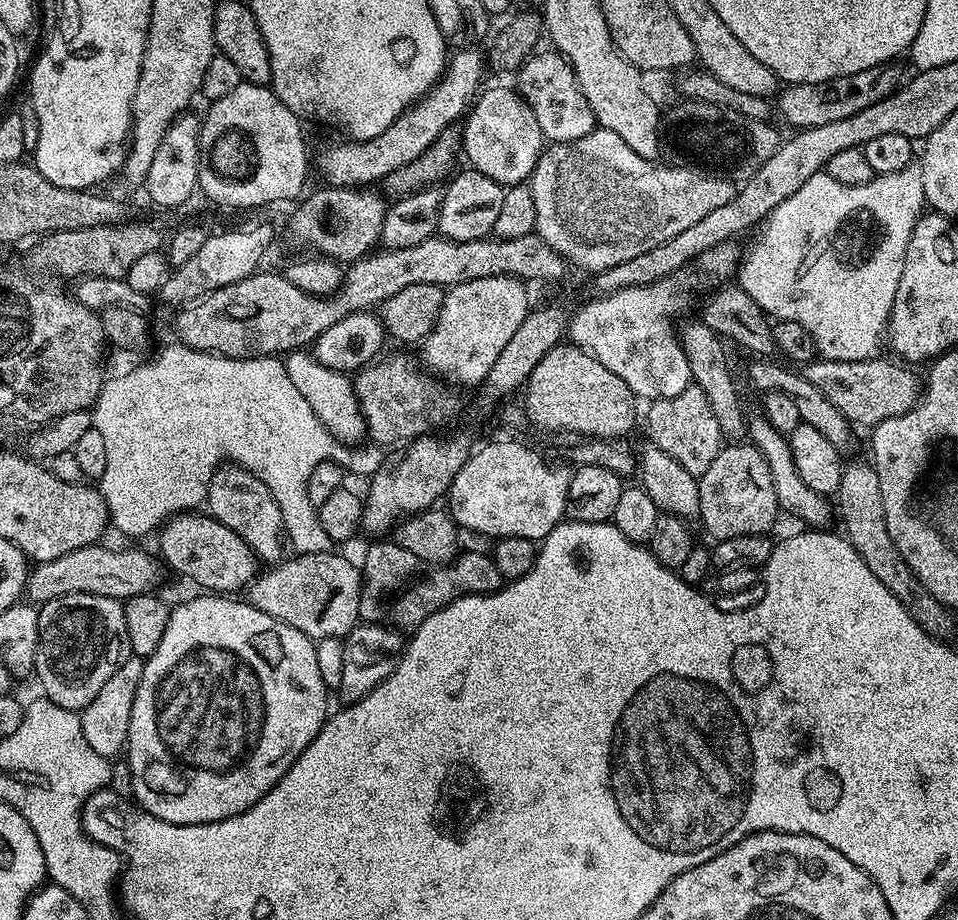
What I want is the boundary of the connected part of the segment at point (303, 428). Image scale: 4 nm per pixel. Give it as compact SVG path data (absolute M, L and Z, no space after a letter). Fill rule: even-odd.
M175 343L173 344L166 345L150 364L140 364L137 368L132 368L129 372L124 372L121 376L114 377L113 380L111 377L105 383L104 388L98 394L95 404L90 409L92 426L98 430L98 434L102 434L102 442L106 445L106 470L98 482L98 487L108 507L108 518L111 527L113 529L116 527L124 536L144 536L147 532L152 531L152 533L155 533L165 520L181 512L199 509L199 504L201 507L208 499L210 478L214 478L216 469L221 467L222 462L231 462L244 468L250 474L254 474L254 478L261 480L266 486L266 490L270 490L273 498L280 503L280 513L284 523L283 535L291 547L292 544L296 547L295 551L297 553L322 554L323 552L333 551L334 541L330 538L330 534L326 534L326 530L322 530L322 522L316 516L317 509L306 494L306 481L310 478L310 473L314 471L314 466L318 466L318 462L326 462L327 460L332 460L334 463L342 465L349 473L357 472L358 475L364 476L363 478L370 478L381 466L381 449L376 446L367 446L368 448L364 448L365 446L349 446L335 440L330 434L330 430L326 430L326 426L318 418L318 414L314 414L314 410L310 410L310 402L306 402L306 398L302 398L302 394L298 394L294 382L290 382L290 378L284 369L283 359L274 356L255 356L248 360L252 363L252 414L192 414L190 382L188 382L188 376L190 376L190 354L188 354L188 351L192 348L185 344L180 344L179 347Z

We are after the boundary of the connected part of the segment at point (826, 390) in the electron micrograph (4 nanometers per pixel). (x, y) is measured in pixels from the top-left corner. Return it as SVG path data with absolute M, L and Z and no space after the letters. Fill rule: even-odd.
M817 358L803 365L802 375L812 385L818 386L818 390L822 390L822 394L826 394L826 399L834 406L838 406L838 410L842 410L842 414L849 422L856 426L861 424L868 430L881 424L886 418L906 414L922 395L921 377L919 380L908 369L911 367L900 362L891 364L888 360L880 359L838 362Z

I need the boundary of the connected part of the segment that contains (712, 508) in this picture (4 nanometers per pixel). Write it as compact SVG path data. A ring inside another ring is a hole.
M728 442L723 445L706 472L698 476L700 489L699 523L704 523L713 541L743 536L767 536L776 524L776 515L782 509L778 494L774 494L774 482L770 478L770 466L766 458L750 442Z

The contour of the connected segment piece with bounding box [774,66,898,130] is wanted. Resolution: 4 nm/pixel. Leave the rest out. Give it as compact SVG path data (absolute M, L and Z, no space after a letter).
M892 66L885 67L883 70L880 68L871 68L870 70L862 70L858 74L850 74L846 78L834 78L833 80L827 80L826 82L802 82L801 84L790 84L779 89L778 95L774 100L774 108L780 116L789 124L789 129L803 130L806 128L813 128L814 126L826 126L826 122L842 122L842 118L850 118L850 114L858 114L858 110L866 110L866 106L874 106L874 102L879 100L885 100L887 96L892 95L894 89L897 87L898 80L895 80L896 72L892 69Z

